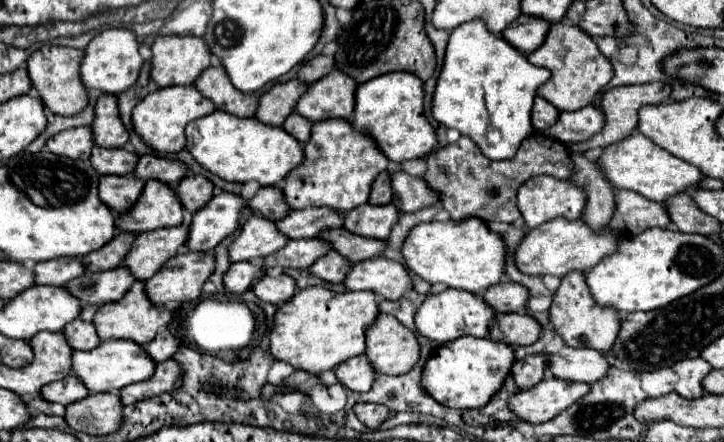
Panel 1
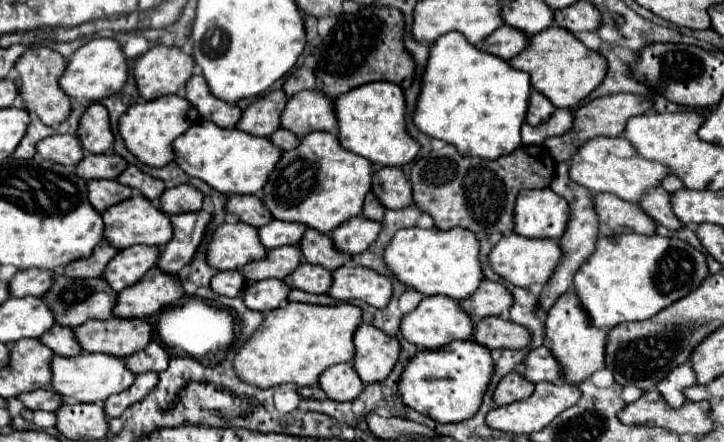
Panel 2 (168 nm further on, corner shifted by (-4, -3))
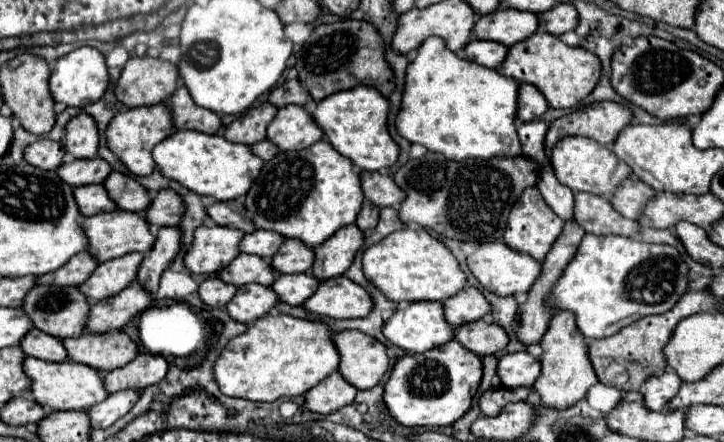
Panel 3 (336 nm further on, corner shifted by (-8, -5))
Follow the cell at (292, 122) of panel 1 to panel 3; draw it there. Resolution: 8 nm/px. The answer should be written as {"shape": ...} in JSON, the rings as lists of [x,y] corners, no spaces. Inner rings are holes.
{"shape":[[[262,141],[262,143],[256,143],[254,147],[252,147],[252,151],[258,155],[258,157],[262,157],[264,161],[270,161],[276,153],[278,153],[278,149],[276,149],[276,145],[272,143],[272,141]]]}

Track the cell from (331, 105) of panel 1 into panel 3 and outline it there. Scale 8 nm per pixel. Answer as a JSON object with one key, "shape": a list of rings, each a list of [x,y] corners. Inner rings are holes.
{"shape":[[[288,105],[278,109],[278,115],[268,125],[268,139],[276,143],[280,151],[292,151],[292,149],[306,149],[324,137],[322,129],[314,127],[314,117],[310,117],[310,113],[302,105]]]}

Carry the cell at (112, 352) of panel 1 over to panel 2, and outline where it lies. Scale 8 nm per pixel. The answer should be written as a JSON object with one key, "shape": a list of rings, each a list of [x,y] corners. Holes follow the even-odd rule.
{"shape":[[[80,353],[70,359],[52,357],[50,361],[52,379],[50,387],[54,393],[58,393],[62,399],[76,399],[80,403],[104,403],[110,395],[124,391],[134,381],[134,375],[122,367],[122,359],[114,359],[110,355],[90,355]]]}

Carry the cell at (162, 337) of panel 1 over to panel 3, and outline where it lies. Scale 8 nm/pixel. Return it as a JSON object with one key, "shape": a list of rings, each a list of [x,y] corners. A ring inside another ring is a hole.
{"shape":[[[140,353],[128,365],[108,371],[104,375],[104,383],[110,393],[122,391],[122,389],[142,391],[148,385],[162,381],[166,373],[168,373],[168,361],[164,357],[156,357],[152,353]]]}

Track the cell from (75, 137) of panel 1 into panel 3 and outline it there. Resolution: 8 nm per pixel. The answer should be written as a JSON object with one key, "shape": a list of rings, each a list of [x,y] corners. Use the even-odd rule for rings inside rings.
{"shape":[[[40,139],[26,149],[24,159],[26,159],[26,163],[30,163],[34,167],[54,171],[54,169],[58,169],[58,165],[64,163],[64,155],[66,155],[66,149],[62,149],[62,141]]]}

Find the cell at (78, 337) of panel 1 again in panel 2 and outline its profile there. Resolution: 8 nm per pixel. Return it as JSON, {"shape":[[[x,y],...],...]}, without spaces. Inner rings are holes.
{"shape":[[[54,325],[50,331],[40,335],[38,341],[48,349],[52,349],[54,355],[60,355],[60,357],[76,357],[78,353],[82,353],[78,343],[74,343],[74,333],[66,331],[66,327]]]}

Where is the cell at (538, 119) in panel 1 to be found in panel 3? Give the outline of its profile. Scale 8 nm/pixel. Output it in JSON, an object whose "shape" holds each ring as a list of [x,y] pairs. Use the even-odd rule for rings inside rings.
{"shape":[[[520,83],[520,93],[518,93],[518,119],[528,123],[540,119],[548,111],[546,99],[534,85],[522,85]]]}

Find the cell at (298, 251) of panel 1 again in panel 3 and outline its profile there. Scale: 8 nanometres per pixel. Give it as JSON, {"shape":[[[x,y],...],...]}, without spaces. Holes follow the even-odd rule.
{"shape":[[[238,255],[224,271],[218,273],[226,283],[232,283],[236,287],[246,283],[260,283],[260,285],[272,285],[276,279],[276,271],[266,259],[254,257],[254,255]]]}

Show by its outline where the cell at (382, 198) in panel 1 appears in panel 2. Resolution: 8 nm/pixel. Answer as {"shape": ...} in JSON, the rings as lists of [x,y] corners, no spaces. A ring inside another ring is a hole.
{"shape":[[[368,193],[368,195],[366,195],[362,215],[364,215],[366,219],[382,221],[382,217],[384,217],[384,207],[382,207],[382,203],[378,203],[378,199],[374,197],[374,193]]]}

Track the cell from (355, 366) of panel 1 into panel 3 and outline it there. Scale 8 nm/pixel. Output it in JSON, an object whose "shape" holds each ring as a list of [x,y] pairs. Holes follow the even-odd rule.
{"shape":[[[334,371],[306,393],[306,405],[310,411],[326,415],[350,405],[356,393],[358,391],[338,371]]]}

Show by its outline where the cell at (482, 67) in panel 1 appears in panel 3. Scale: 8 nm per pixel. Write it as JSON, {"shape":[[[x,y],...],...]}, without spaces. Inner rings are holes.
{"shape":[[[428,37],[416,59],[408,65],[406,71],[406,89],[402,97],[402,109],[396,117],[396,127],[402,137],[410,143],[422,143],[432,153],[442,153],[452,161],[472,159],[492,159],[492,157],[516,157],[520,155],[520,141],[514,127],[518,111],[518,81],[502,77],[496,69],[482,67],[470,59],[454,55],[446,49],[444,41],[438,37]]]}

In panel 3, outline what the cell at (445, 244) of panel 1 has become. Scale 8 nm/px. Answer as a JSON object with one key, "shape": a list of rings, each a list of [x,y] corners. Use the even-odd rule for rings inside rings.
{"shape":[[[404,227],[400,231],[390,233],[388,237],[384,237],[380,243],[368,247],[364,251],[364,275],[392,301],[396,303],[404,303],[404,301],[446,301],[446,297],[454,297],[454,293],[460,293],[468,279],[466,273],[462,271],[458,259],[452,255],[452,251],[436,237],[432,237],[426,229],[412,229],[412,227]]]}

